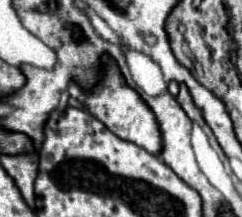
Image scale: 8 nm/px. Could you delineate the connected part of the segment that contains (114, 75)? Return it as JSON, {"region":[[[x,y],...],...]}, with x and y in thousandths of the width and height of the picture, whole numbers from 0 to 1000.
{"region":[[[434,263],[434,300],[442,300],[442,355],[426,364],[426,382],[376,429],[376,438],[351,438],[318,392],[310,401],[285,401],[285,438],[326,456],[417,567],[434,567],[434,585],[450,604],[467,604],[483,631],[517,641],[517,650],[541,650],[591,687],[607,687],[616,705],[649,714],[657,705],[657,677],[665,677],[665,641],[657,641],[657,585],[640,567],[640,530],[624,521],[624,502],[591,475],[591,456],[574,447],[566,419],[550,419],[541,401],[517,392],[492,318],[475,309],[475,290]]]}

